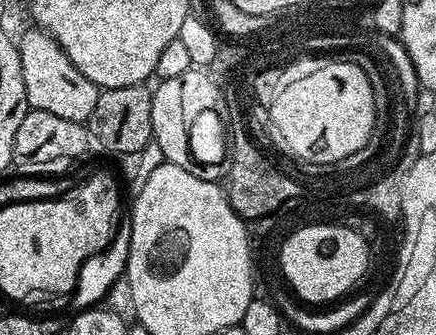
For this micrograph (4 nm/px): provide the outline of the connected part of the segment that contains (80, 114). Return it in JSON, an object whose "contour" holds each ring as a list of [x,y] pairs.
{"contour":[[[31,28],[23,39],[18,39],[17,45],[28,107],[41,112],[53,112],[53,116],[62,116],[65,120],[86,123],[87,117],[93,112],[93,104],[97,104],[100,87],[86,78],[73,64],[73,60],[69,60],[67,53],[42,30]]]}

